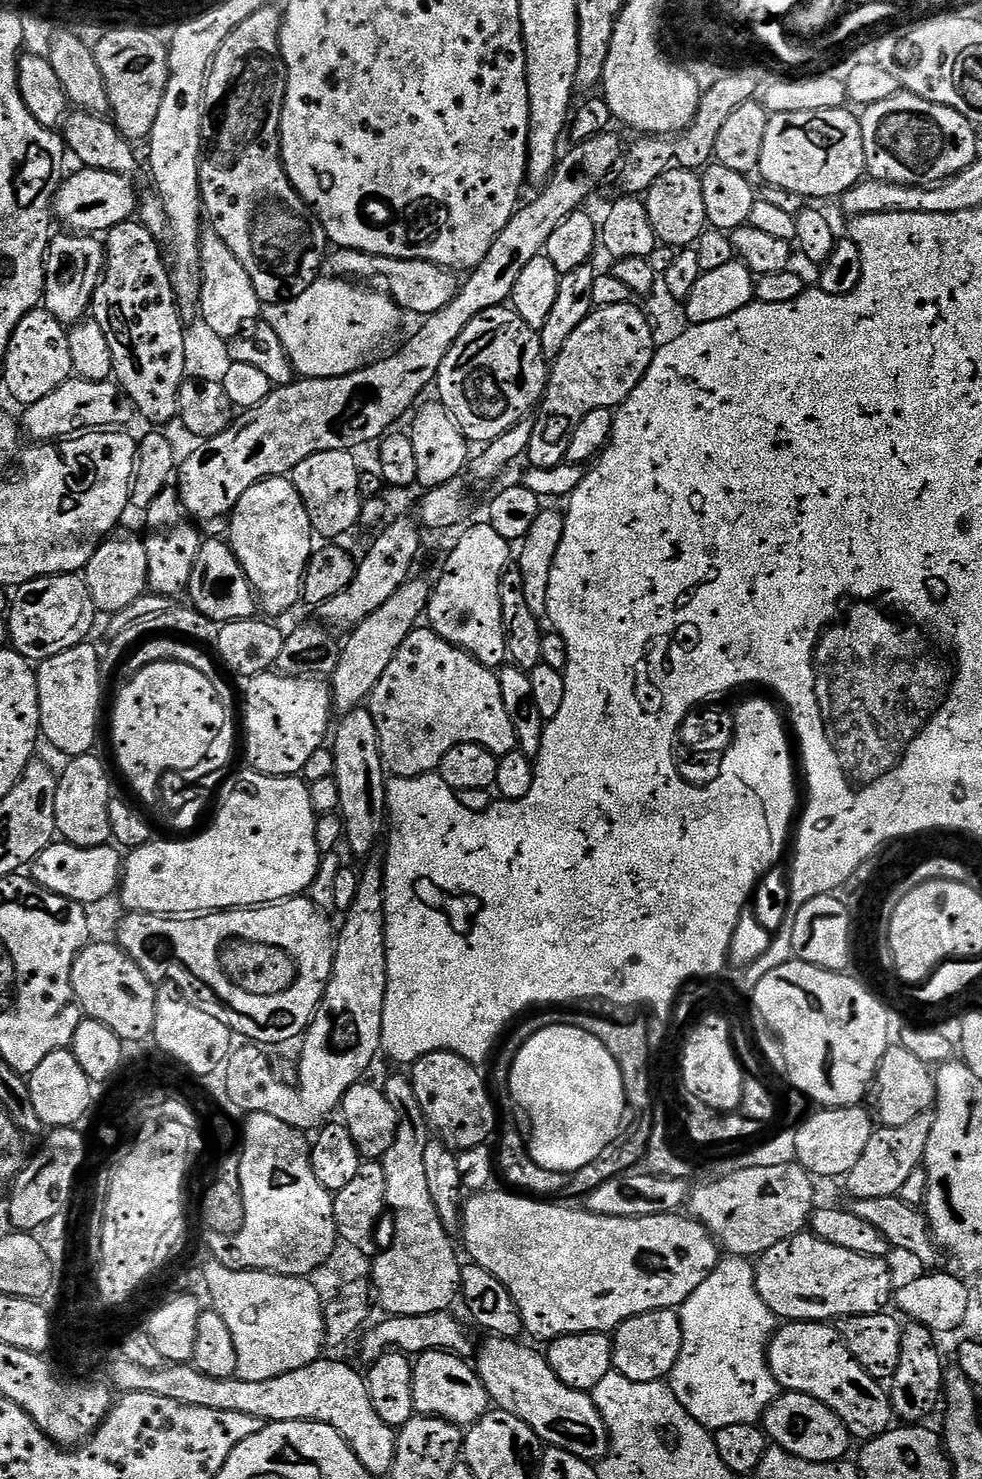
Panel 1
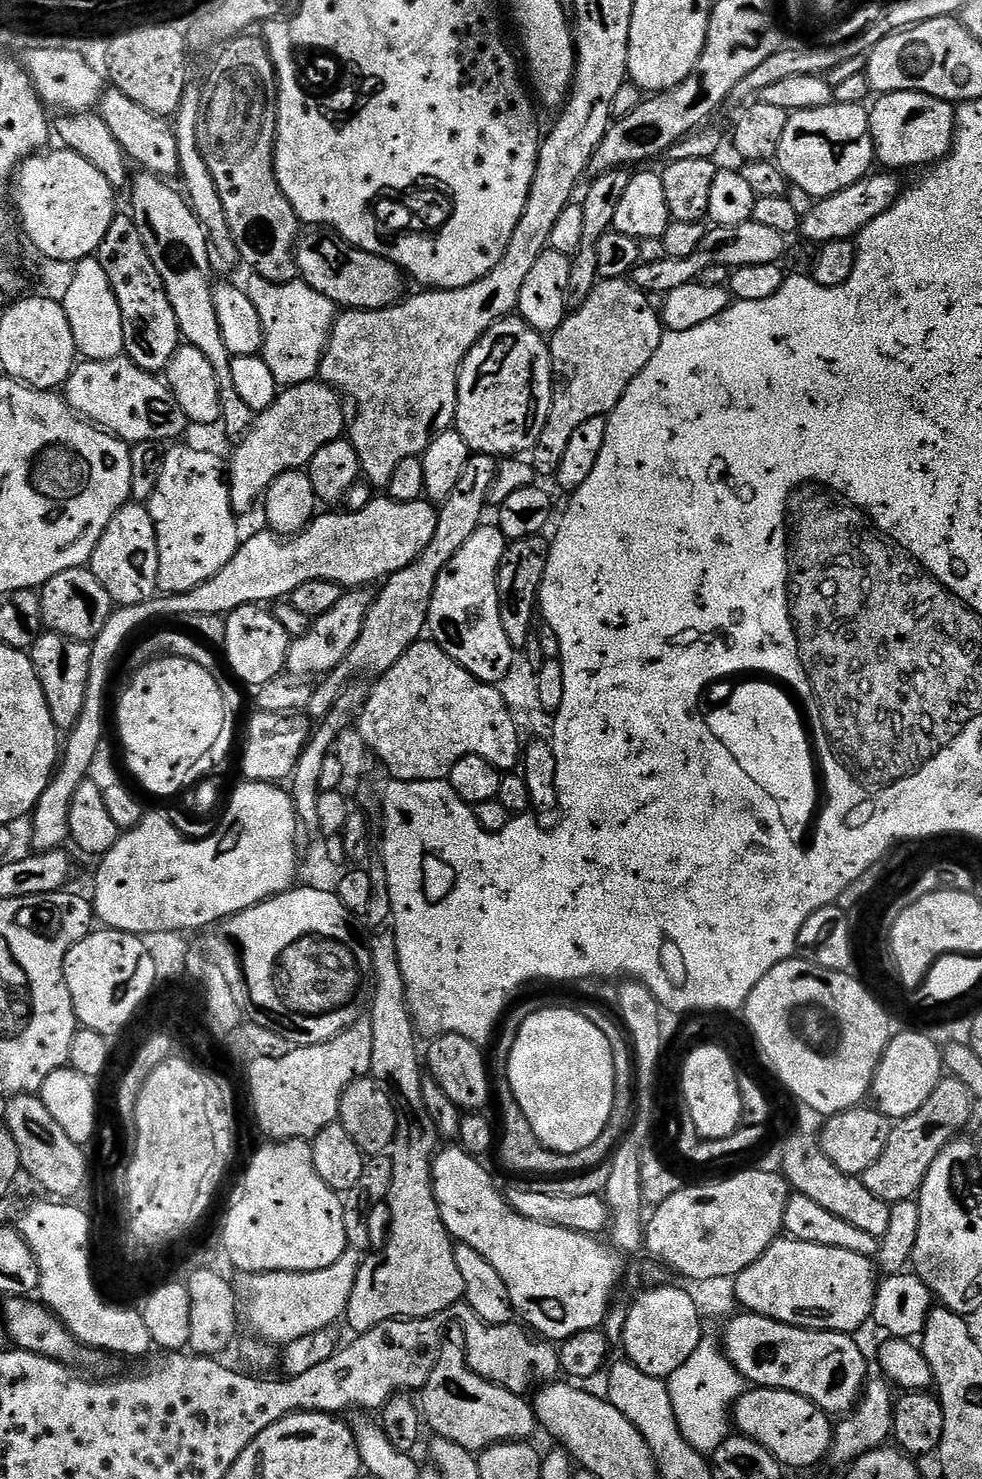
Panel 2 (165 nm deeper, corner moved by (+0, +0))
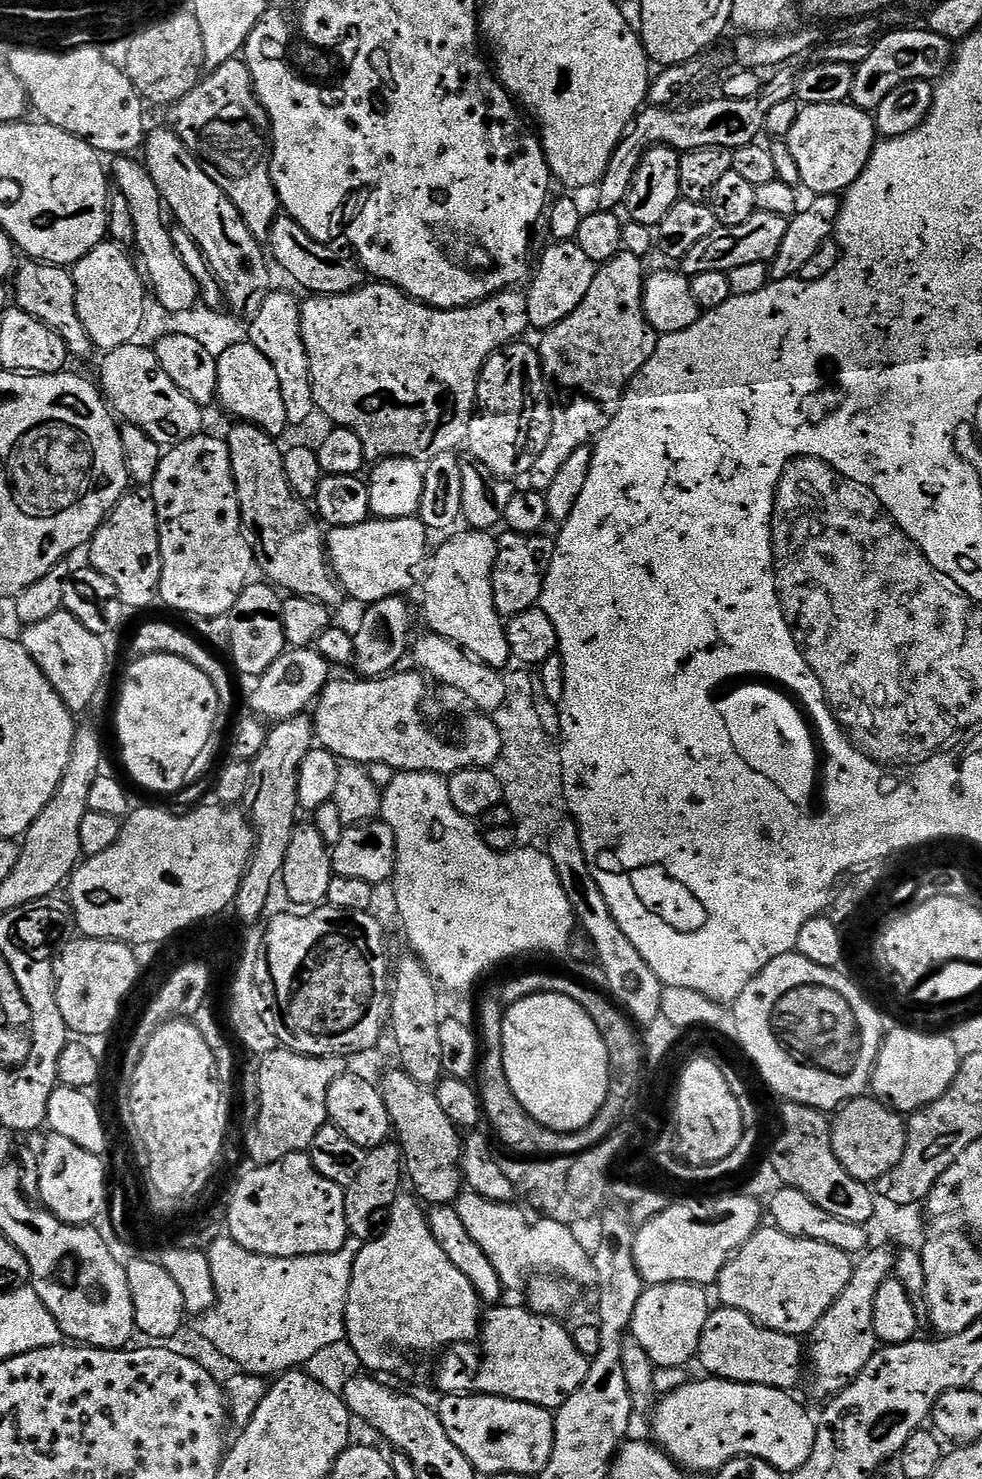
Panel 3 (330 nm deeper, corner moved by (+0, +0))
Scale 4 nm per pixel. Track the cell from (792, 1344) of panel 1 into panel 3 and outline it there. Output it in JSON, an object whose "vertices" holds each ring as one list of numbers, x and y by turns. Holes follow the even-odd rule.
{"vertices":[[723,1306,711,1309,706,1318,706,1326,702,1330,702,1342,698,1353,698,1364,705,1368,709,1377,717,1380,733,1380,739,1384,761,1384,771,1388,795,1389,800,1375,806,1372,806,1348,797,1337,762,1328,751,1316,742,1310,734,1310]]}

